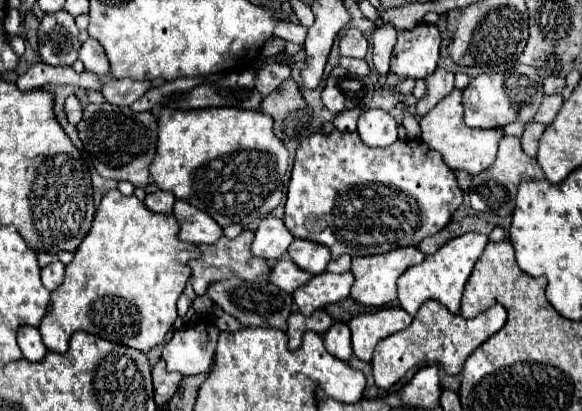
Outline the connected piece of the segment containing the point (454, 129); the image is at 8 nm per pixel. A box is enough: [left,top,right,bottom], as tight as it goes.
[420,88,504,176]

